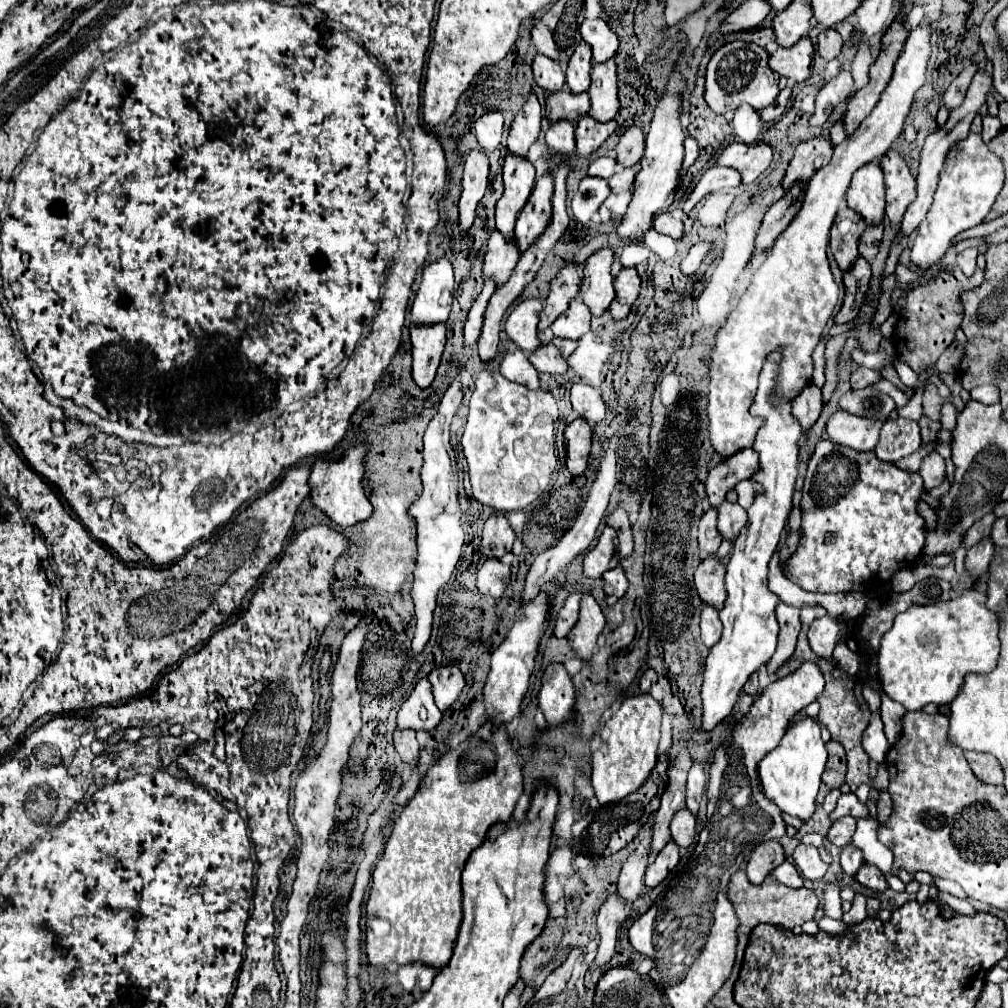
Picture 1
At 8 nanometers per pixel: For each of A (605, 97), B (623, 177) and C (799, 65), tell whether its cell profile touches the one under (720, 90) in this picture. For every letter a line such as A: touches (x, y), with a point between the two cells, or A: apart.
A: apart
B: apart
C: touches (771, 68)

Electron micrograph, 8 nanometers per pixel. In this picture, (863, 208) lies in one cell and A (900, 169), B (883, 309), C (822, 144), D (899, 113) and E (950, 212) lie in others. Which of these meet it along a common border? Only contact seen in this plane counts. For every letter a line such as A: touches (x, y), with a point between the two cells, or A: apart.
A: touches (884, 189)
B: apart
C: apart
D: touches (854, 172)
E: apart

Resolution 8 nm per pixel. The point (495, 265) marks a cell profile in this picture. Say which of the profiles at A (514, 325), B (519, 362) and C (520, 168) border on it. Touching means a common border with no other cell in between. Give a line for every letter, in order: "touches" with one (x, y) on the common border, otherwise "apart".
A: apart
B: apart
C: touches (503, 235)

